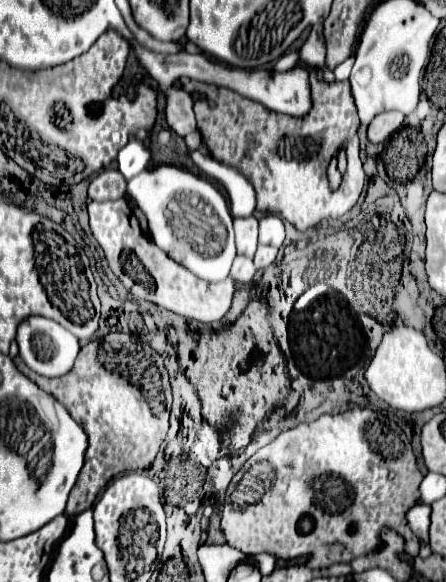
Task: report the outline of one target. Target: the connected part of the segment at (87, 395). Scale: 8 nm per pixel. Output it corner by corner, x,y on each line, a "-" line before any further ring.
97,343
85,345
75,361
75,367
63,377
45,379
29,371
23,363
19,365
19,369
31,381
35,381
43,391
53,395
59,403
63,403
65,409
71,413
71,417
79,425
83,425
89,437
85,465
69,495
69,503
65,511
67,517
75,517
75,513
91,509
95,503
95,497
105,489
105,485
115,475
123,471
151,467
161,443
165,441
165,435
169,429
169,417
153,415
147,405
147,399
141,395
141,389
137,385
129,383
129,379
125,379
119,373
109,373
97,361

